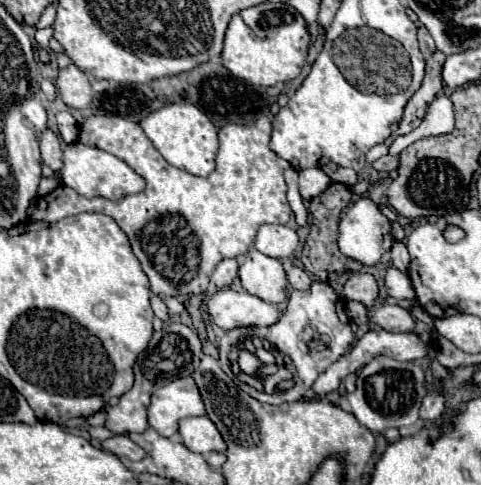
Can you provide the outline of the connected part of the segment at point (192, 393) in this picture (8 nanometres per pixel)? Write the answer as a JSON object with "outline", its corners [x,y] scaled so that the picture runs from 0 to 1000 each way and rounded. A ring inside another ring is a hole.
{"outline":[[[401,777],[364,781],[318,806],[306,868],[331,897],[360,901],[368,893],[368,868],[401,856],[426,856],[426,839]]]}

